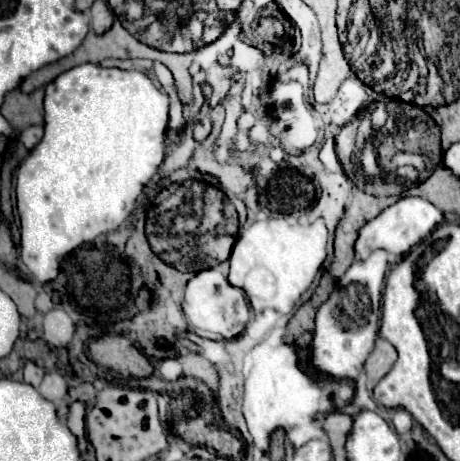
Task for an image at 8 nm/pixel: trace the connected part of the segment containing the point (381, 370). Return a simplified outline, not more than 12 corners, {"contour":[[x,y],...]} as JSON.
{"contour":[[379,337],[365,363],[367,385],[385,377],[397,359],[395,347]]}

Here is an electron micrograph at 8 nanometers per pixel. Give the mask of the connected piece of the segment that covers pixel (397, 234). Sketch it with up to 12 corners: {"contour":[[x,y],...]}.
{"contour":[[403,197],[361,227],[359,259],[403,257],[439,223],[423,197]]}

